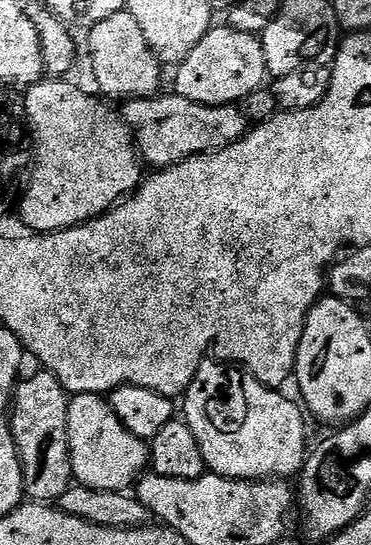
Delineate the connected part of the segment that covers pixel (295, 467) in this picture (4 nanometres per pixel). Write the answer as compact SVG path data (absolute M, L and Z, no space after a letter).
M206 362L199 366L189 389L183 393L183 419L191 426L191 434L195 434L199 450L203 450L205 467L212 475L226 476L232 480L272 480L296 477L300 473L307 459L306 413L296 399L288 400L283 393L284 391L265 387L250 372L225 362Z

